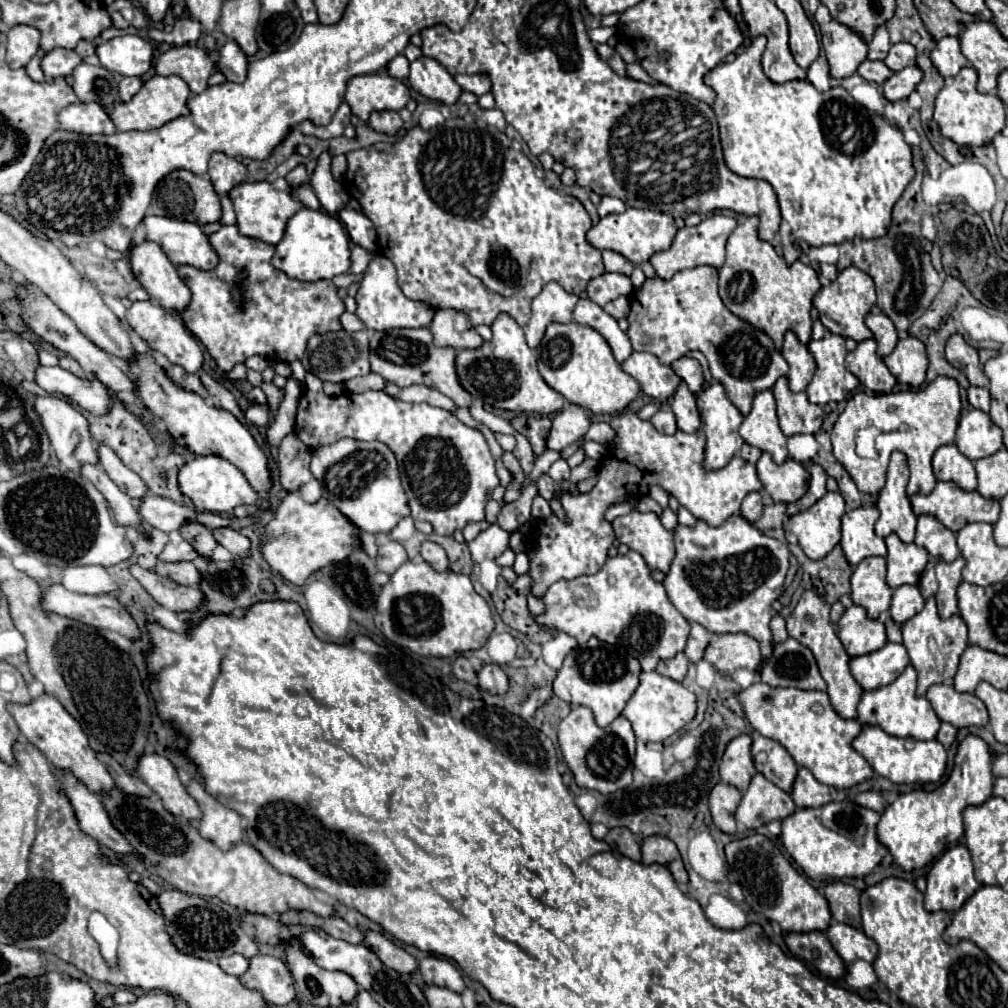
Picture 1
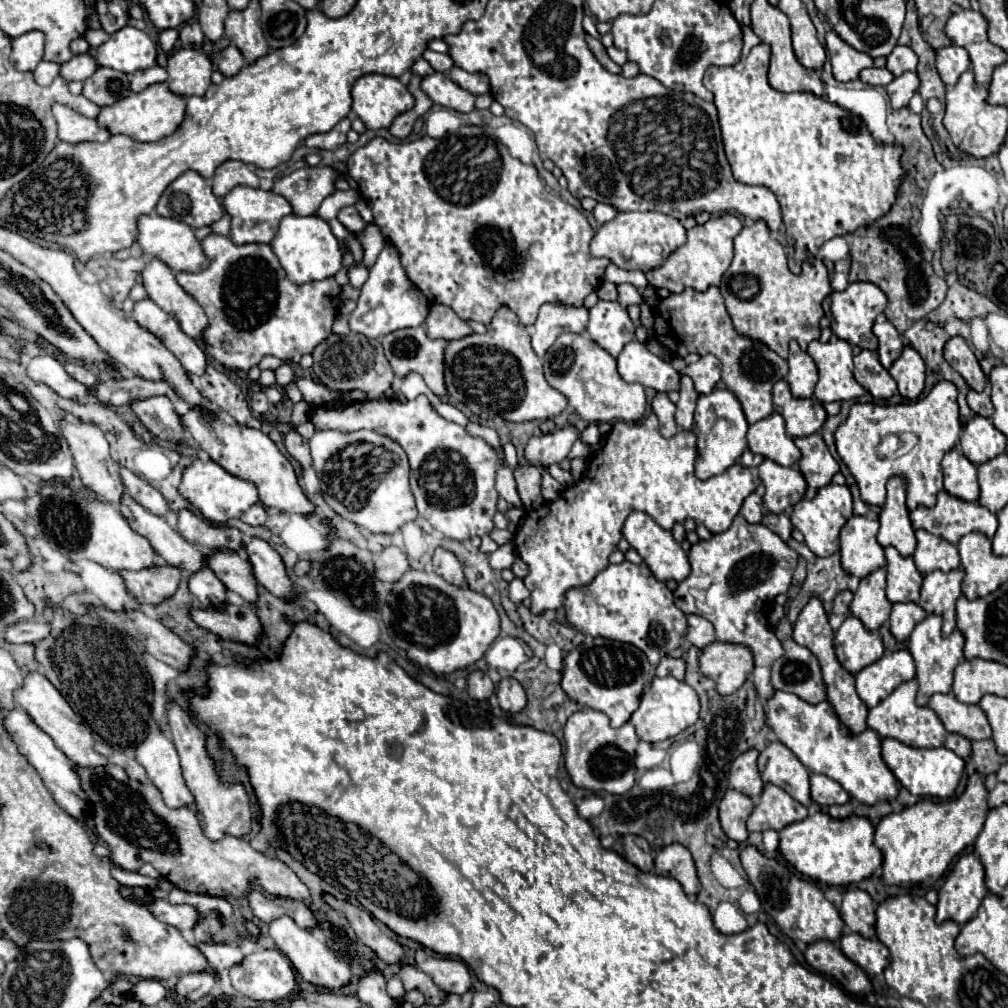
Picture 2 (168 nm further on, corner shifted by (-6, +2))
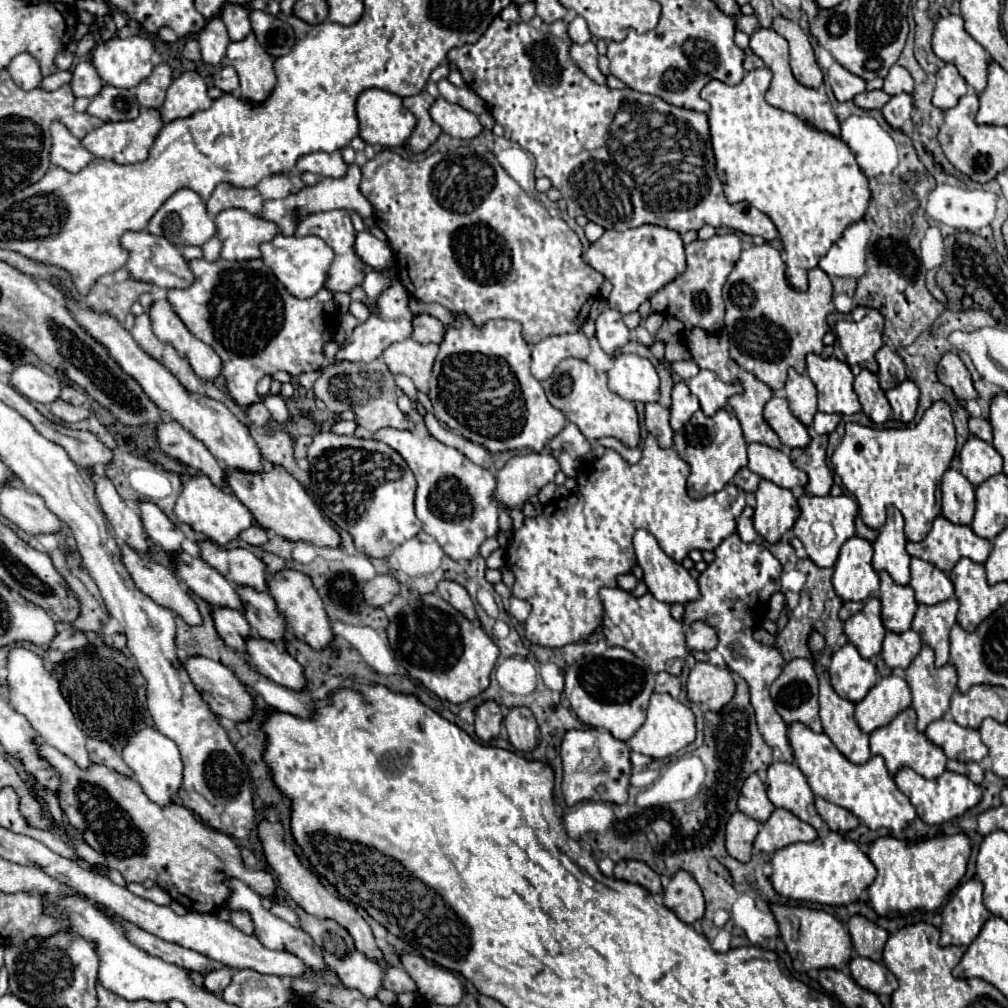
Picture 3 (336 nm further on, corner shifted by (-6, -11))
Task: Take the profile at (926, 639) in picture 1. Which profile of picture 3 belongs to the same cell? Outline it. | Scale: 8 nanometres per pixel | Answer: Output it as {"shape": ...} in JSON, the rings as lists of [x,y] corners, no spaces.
{"shape":[[[922,645],[920,653],[912,659],[912,663],[906,669],[906,681],[912,689],[912,707],[918,713],[918,729],[924,731],[930,721],[944,717],[946,711],[950,709],[950,697],[956,691],[956,681],[958,681],[956,669],[950,663],[944,667],[936,667],[934,649],[930,649],[930,645]]]}

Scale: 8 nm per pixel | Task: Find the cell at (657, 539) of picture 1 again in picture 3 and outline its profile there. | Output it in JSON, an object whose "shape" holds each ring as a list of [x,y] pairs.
{"shape":[[[638,529],[634,533],[634,551],[636,551],[636,561],[638,565],[642,567],[644,571],[644,583],[648,587],[648,591],[662,603],[688,603],[688,601],[694,601],[700,597],[700,591],[698,591],[698,583],[696,579],[680,565],[676,563],[672,557],[668,557],[658,541],[646,531],[646,529]]]}

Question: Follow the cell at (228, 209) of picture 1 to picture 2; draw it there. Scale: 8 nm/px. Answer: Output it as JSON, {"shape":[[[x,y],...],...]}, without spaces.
{"shape":[[[224,214],[224,216],[222,216],[218,222],[210,224],[210,230],[212,230],[212,234],[228,236],[228,232],[230,232],[230,216],[228,216],[228,214]]]}

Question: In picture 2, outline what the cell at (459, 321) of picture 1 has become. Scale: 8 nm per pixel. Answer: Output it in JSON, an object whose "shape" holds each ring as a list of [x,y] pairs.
{"shape":[[[430,304],[424,326],[430,338],[442,340],[458,340],[472,332],[472,328],[462,318],[458,318],[452,308],[446,308],[444,304]]]}

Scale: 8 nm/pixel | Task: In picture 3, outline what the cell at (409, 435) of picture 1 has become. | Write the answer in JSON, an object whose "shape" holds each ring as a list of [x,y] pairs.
{"shape":[[[414,411],[412,429],[378,429],[378,433],[370,433],[368,429],[362,429],[362,425],[358,425],[354,435],[362,439],[376,439],[390,445],[408,463],[418,483],[416,517],[420,519],[422,529],[438,541],[438,545],[450,559],[474,559],[478,555],[478,547],[498,533],[494,473],[472,463],[456,447],[448,447],[434,439],[420,413]]]}

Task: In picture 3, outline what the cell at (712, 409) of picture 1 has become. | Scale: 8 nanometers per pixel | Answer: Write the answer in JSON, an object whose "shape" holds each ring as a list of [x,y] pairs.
{"shape":[[[720,409],[714,417],[706,417],[702,411],[696,411],[690,423],[674,433],[674,449],[678,449],[690,465],[688,495],[694,499],[720,491],[732,481],[738,469],[746,467],[746,439],[742,435],[740,421],[728,409]]]}

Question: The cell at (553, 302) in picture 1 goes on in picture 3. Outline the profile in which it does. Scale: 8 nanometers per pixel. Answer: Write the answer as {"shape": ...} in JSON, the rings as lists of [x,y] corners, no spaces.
{"shape":[[[582,331],[546,337],[532,347],[532,375],[540,381],[548,379],[562,359],[566,357],[586,359],[588,353],[590,341]]]}

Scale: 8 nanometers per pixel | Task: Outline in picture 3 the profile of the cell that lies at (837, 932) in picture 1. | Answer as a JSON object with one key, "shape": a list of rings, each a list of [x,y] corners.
{"shape":[[[856,955],[850,959],[848,967],[850,967],[852,979],[860,987],[864,987],[876,995],[880,995],[880,993],[890,995],[898,987],[898,981],[888,981],[888,969],[882,963],[876,963],[866,957]]]}

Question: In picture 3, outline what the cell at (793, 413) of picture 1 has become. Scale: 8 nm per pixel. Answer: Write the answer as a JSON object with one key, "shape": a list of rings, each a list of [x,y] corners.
{"shape":[[[772,397],[768,401],[768,405],[764,407],[764,419],[778,433],[782,445],[786,445],[790,449],[794,449],[794,447],[804,449],[810,443],[808,427],[790,413],[786,399]]]}

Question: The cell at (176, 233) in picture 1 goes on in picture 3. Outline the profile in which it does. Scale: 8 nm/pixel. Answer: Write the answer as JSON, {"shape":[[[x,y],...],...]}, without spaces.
{"shape":[[[126,231],[122,235],[122,245],[128,249],[130,259],[126,263],[130,277],[138,279],[138,281],[150,281],[158,287],[164,289],[174,289],[174,287],[190,287],[194,283],[194,273],[190,273],[188,261],[182,257],[180,247],[176,247],[174,243],[166,241],[166,237],[154,237],[148,231],[142,233],[134,233],[134,231]]]}

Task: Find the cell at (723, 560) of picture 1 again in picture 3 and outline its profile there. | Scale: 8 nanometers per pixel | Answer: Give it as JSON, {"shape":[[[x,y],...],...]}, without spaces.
{"shape":[[[732,533],[722,541],[718,549],[714,549],[716,559],[708,565],[704,573],[698,577],[700,587],[700,599],[690,601],[684,605],[684,619],[682,623],[692,625],[696,621],[702,621],[716,629],[718,633],[718,645],[716,651],[724,657],[724,663],[730,671],[738,673],[750,687],[750,703],[756,711],[758,729],[764,737],[764,741],[770,747],[778,747],[782,751],[782,761],[792,761],[792,751],[786,737],[786,723],[774,709],[772,697],[770,697],[770,685],[772,681],[782,673],[786,661],[778,653],[778,649],[762,645],[754,639],[754,631],[758,627],[758,619],[764,617],[766,605],[770,597],[780,591],[780,573],[782,563],[762,545],[756,543],[744,543],[738,533]]]}

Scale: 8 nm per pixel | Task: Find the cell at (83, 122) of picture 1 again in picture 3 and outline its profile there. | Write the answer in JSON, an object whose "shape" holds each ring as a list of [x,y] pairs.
{"shape":[[[54,121],[50,131],[52,131],[50,159],[54,165],[64,167],[70,173],[76,173],[76,171],[84,169],[94,159],[94,155],[82,145],[82,141],[78,137],[74,137],[66,129],[66,125],[62,125],[60,121]]]}

